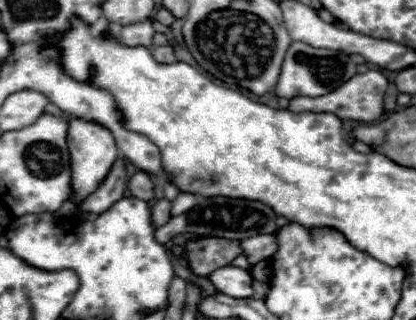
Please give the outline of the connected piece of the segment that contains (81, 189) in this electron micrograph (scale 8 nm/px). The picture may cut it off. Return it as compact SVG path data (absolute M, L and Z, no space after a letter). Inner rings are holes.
M71 117L69 121L69 133L67 133L67 145L71 153L71 185L73 185L73 201L81 201L89 193L97 189L97 185L105 179L111 165L119 157L115 149L115 139L111 137L109 129L103 129L103 125L91 125L91 121L79 121L79 117Z

